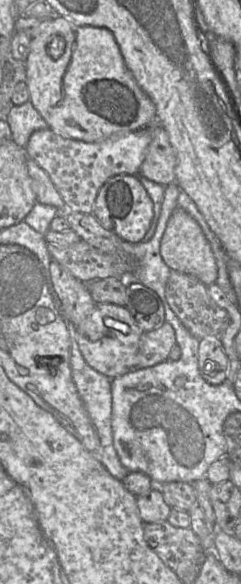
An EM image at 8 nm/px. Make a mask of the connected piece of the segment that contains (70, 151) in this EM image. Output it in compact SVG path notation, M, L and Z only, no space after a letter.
M47 128L33 132L25 150L48 173L67 210L92 214L97 194L109 178L119 174L139 175L151 140L150 128L98 142L64 138Z

